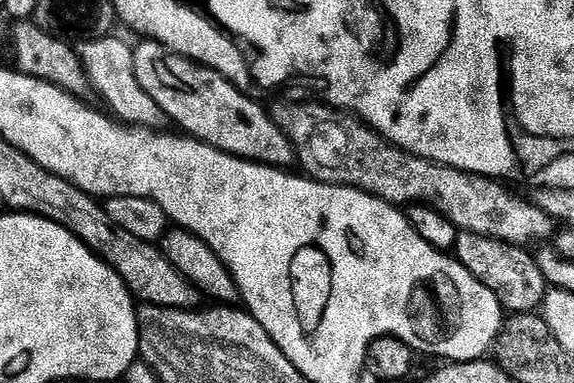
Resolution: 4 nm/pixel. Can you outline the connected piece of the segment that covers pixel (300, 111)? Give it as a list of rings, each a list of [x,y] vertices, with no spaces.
[[[280,102],[276,109],[271,109],[270,115],[278,130],[292,143],[292,149],[296,152],[296,164],[304,167],[301,168],[303,175],[317,180],[319,184],[356,188],[393,206],[430,206],[438,210],[438,214],[450,218],[450,222],[454,222],[460,232],[482,234],[486,238],[494,238],[507,244],[540,246],[551,241],[558,231],[556,221],[550,218],[550,214],[546,214],[546,210],[533,204],[531,199],[524,197],[523,200],[522,197],[507,192],[504,189],[507,187],[501,181],[487,176],[474,176],[470,172],[463,172],[445,164],[434,164],[430,160],[410,154],[398,145],[391,144],[384,136],[378,135],[369,124],[350,112],[342,112],[319,102]]]

